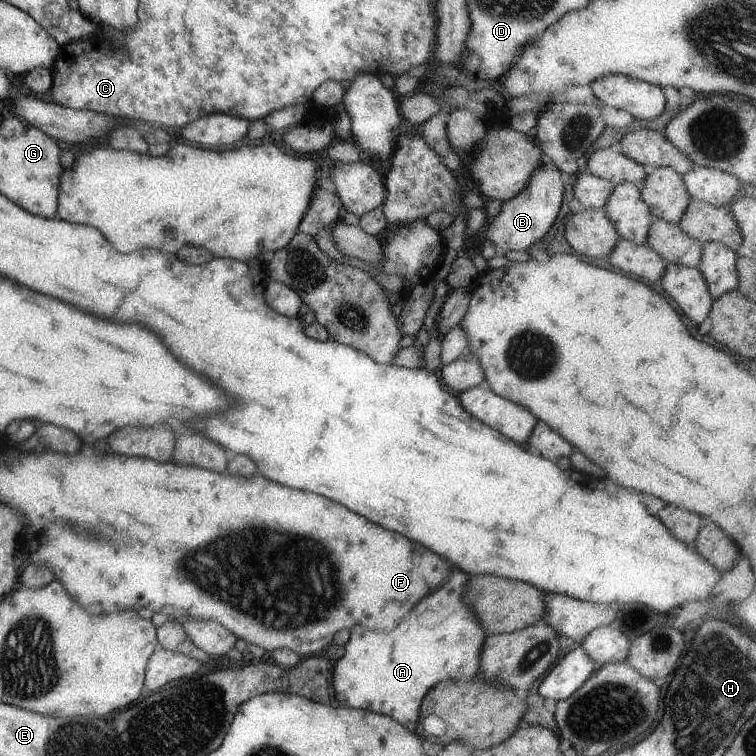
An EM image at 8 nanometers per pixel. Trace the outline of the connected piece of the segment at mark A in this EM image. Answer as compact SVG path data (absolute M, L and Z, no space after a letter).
M451 566L450 573L442 585L419 600L413 608L409 609L409 614L403 618L401 624L396 624L395 628L386 633L377 634L369 630L365 632L363 626L353 626L351 636L343 646L343 655L331 663L333 664L331 682L336 698L335 703L341 702L342 707L349 706L363 708L369 712L379 712L394 718L407 730L416 730L420 702L434 684L445 678L468 681L477 677L480 644L487 634L474 618L467 603L462 600L462 590L468 576L459 567Z

